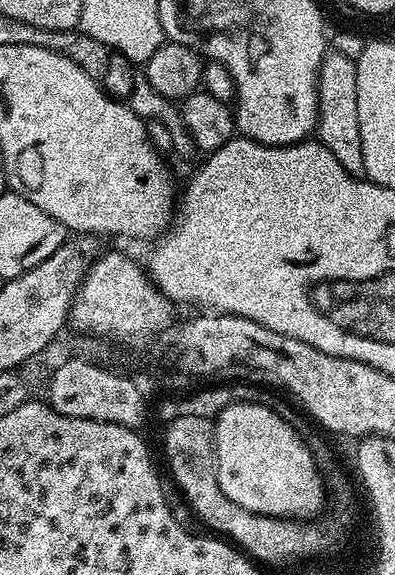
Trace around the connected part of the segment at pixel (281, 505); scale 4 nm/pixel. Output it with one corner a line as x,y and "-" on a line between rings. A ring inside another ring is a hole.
237,402
222,409
214,417
216,477
218,486
222,486
222,494
254,514
281,518
319,517
320,499
326,496
326,485
320,475
317,457
309,450
305,437
300,437
296,431
273,408
259,402

